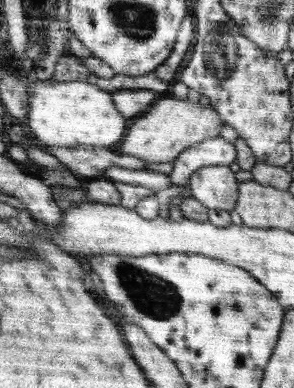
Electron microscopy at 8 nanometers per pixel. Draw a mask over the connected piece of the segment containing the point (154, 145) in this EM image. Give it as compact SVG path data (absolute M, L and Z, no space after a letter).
M160 99L142 117L133 119L126 141L122 141L120 151L128 155L142 157L147 162L169 162L177 159L185 149L200 144L204 140L220 136L220 128L225 124L221 114L212 107L204 107L197 100Z

